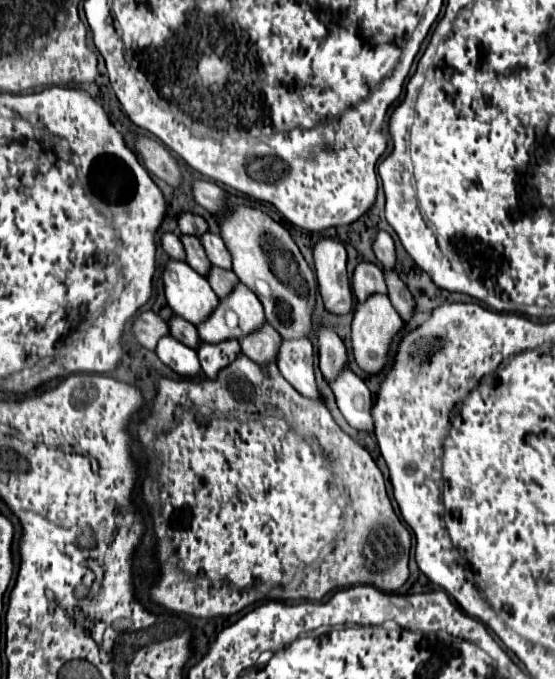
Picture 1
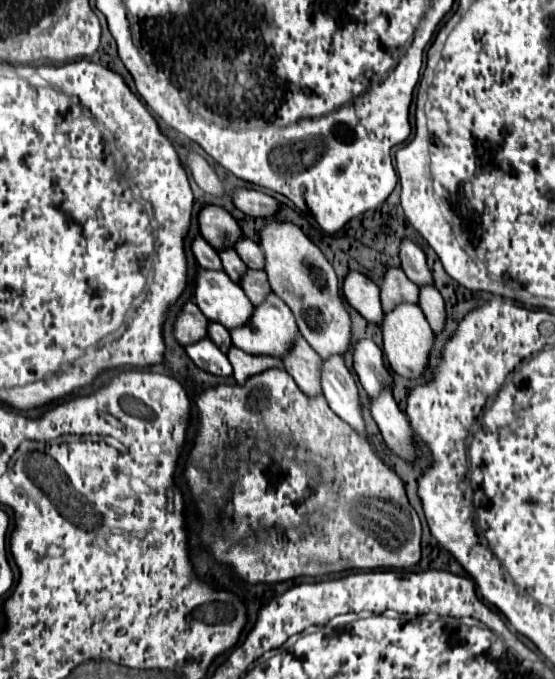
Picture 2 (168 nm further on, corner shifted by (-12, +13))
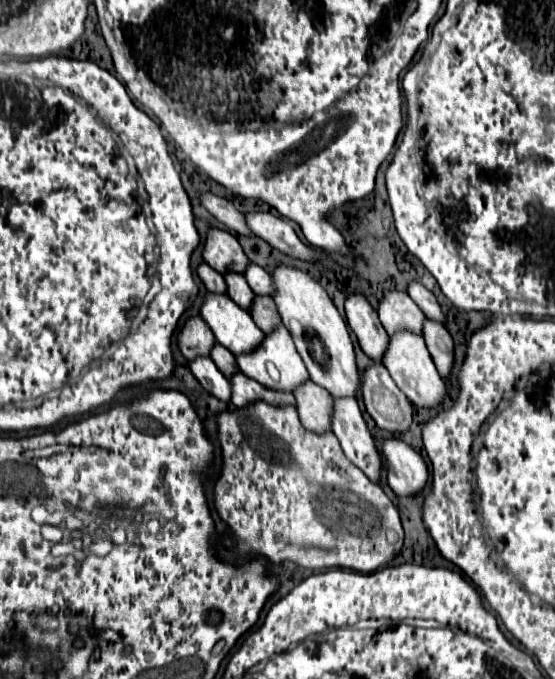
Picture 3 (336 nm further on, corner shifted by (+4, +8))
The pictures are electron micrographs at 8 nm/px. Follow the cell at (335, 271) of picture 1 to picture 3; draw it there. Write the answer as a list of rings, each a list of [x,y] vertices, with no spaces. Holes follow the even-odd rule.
[[[350,293],[344,301],[344,309],[346,321],[356,333],[362,351],[370,359],[380,361],[384,355],[384,347],[388,345],[388,333],[384,331],[374,307],[366,301],[362,293]]]

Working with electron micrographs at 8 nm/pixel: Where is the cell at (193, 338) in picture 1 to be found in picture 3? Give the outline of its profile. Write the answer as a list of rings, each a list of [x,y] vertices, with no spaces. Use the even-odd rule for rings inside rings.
[[[216,343],[216,345],[212,347],[212,351],[210,351],[210,359],[216,363],[216,367],[218,367],[226,377],[232,375],[232,371],[238,371],[236,361],[232,359],[232,353],[230,353],[226,347],[222,347],[220,343]]]

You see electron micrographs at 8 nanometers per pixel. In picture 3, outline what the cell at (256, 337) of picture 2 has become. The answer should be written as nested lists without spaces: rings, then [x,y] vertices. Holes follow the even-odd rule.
[[[282,323],[276,325],[276,329],[272,333],[268,333],[256,349],[252,349],[250,353],[236,355],[236,363],[238,363],[240,371],[244,371],[248,377],[252,377],[272,389],[292,391],[292,387],[296,387],[296,383],[304,383],[304,379],[308,379],[308,371],[292,343],[288,329]]]

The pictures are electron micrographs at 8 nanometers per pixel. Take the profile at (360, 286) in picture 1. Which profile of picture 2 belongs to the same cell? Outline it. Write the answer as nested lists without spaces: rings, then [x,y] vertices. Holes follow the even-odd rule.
[[[388,268],[384,274],[382,284],[382,308],[384,312],[394,310],[400,302],[412,302],[418,304],[420,288],[408,280],[408,276],[400,268]]]

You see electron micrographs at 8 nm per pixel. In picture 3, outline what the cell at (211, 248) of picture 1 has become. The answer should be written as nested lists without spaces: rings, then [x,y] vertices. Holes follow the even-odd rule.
[[[248,263],[246,271],[242,273],[250,285],[250,289],[258,295],[272,295],[272,283],[268,279],[268,271],[264,271],[256,263]]]

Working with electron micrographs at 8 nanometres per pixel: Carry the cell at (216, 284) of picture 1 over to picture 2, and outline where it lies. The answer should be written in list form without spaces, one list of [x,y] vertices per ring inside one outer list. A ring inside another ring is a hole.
[[[248,270],[240,282],[242,290],[250,298],[254,306],[264,302],[264,294],[270,294],[272,288],[268,286],[268,276],[262,270]]]

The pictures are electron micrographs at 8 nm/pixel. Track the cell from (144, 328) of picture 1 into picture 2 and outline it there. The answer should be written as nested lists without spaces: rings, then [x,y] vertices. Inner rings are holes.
[[[188,302],[174,326],[174,336],[182,346],[188,346],[192,342],[198,342],[202,338],[208,336],[208,318],[204,318],[204,314],[200,312],[200,308],[192,302]]]

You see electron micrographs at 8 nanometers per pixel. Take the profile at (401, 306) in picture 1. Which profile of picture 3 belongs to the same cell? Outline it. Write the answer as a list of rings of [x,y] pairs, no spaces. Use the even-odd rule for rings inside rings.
[[[432,319],[424,321],[422,333],[424,333],[426,347],[434,359],[434,365],[436,365],[438,373],[442,375],[442,379],[446,381],[450,375],[450,369],[452,369],[452,361],[454,361],[452,337],[438,321],[432,321]]]

